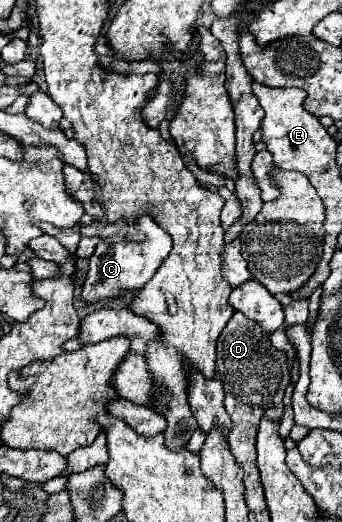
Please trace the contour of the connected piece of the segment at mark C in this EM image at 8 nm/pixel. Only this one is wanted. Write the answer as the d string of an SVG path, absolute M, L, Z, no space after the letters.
M142 216L136 222L136 228L146 234L146 240L140 244L132 244L132 242L112 244L106 240L98 242L96 252L90 258L90 268L80 294L80 300L84 304L106 304L106 302L118 300L124 292L142 290L144 284L154 276L156 268L160 268L160 264L166 260L172 248L170 236L164 230L160 230L160 226L150 220L150 216Z

